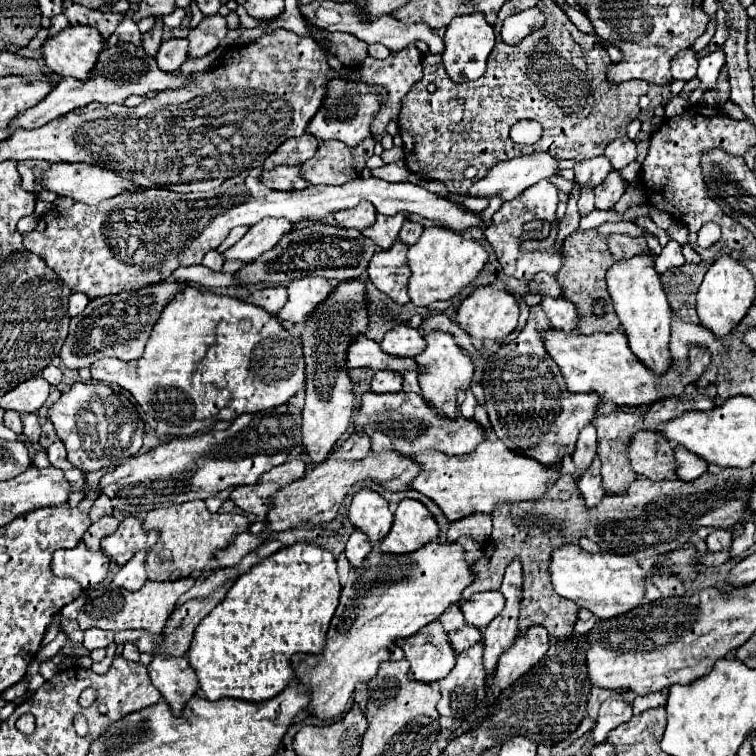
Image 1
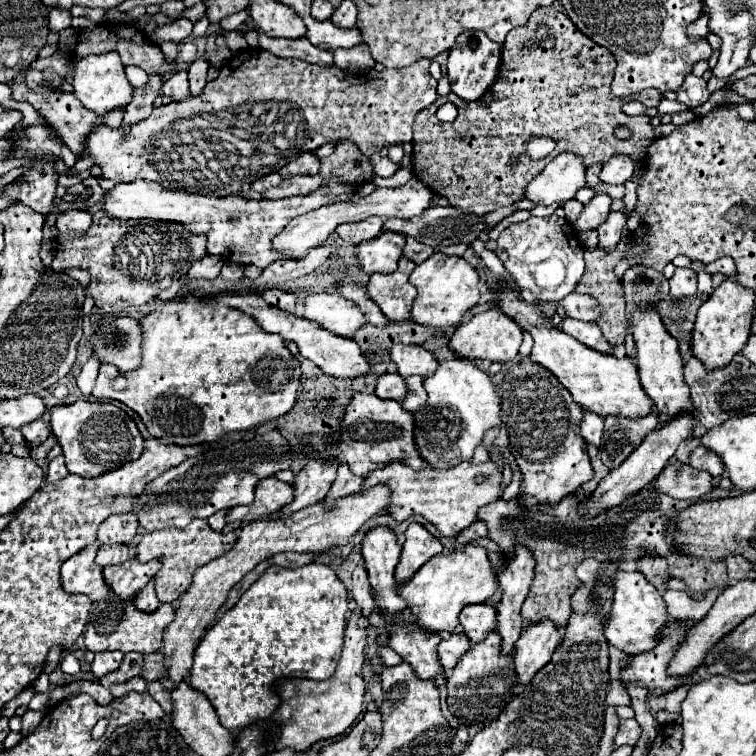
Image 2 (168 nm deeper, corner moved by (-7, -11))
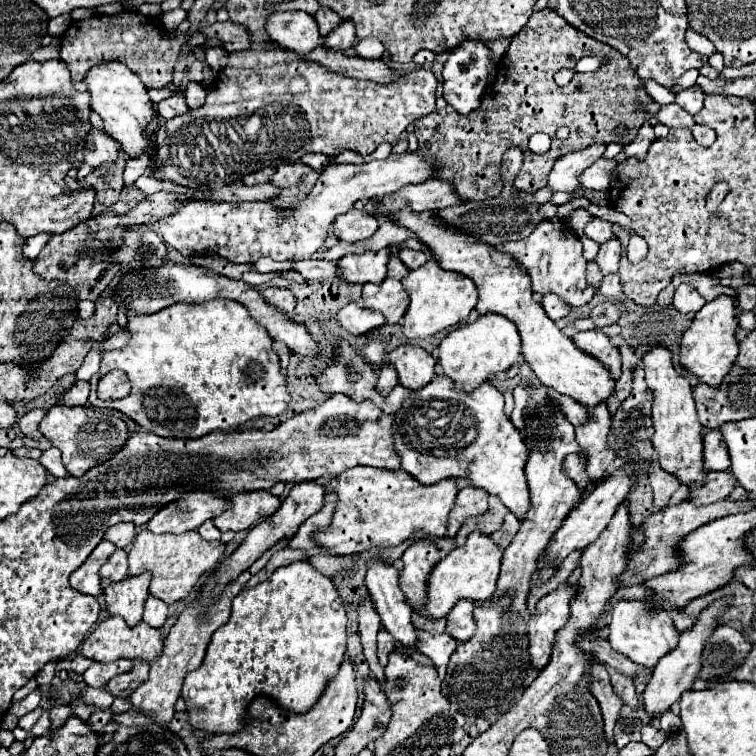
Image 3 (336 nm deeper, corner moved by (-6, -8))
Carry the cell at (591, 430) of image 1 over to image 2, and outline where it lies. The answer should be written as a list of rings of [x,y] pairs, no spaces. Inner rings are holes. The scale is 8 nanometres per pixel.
[[[585,410],[583,422],[581,422],[581,436],[585,436],[585,440],[589,444],[599,446],[601,444],[601,432],[603,432],[603,418]]]

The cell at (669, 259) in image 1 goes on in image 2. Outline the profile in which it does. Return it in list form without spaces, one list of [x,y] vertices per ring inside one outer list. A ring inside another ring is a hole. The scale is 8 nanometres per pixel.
[[[675,268],[675,274],[669,278],[671,298],[683,298],[697,292],[697,274],[691,268]]]

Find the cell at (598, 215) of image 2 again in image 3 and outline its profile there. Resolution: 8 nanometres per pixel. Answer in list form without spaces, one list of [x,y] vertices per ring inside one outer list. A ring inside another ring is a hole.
[[[594,217],[588,225],[586,225],[586,237],[596,241],[598,245],[602,245],[604,241],[610,241],[612,239],[612,223],[604,221],[604,219],[598,219]]]

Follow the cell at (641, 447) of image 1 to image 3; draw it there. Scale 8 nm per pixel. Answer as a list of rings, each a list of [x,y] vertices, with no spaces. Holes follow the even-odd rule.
[[[730,471],[706,473],[706,483],[698,489],[696,487],[690,489],[690,493],[692,493],[690,501],[694,505],[710,505],[710,503],[722,501],[732,493],[732,489],[736,485],[738,485],[738,481],[736,481],[736,477],[732,477]]]

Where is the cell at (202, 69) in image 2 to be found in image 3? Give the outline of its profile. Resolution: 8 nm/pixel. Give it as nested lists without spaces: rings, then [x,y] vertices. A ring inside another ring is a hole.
[[[188,83],[188,87],[184,91],[186,91],[186,105],[188,105],[188,109],[196,109],[196,107],[204,105],[206,91],[204,91],[204,87],[200,83]]]

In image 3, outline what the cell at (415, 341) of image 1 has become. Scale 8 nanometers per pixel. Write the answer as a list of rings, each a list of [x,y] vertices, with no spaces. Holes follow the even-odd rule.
[[[402,345],[398,349],[394,349],[388,355],[390,363],[394,365],[400,385],[406,389],[420,389],[424,385],[428,385],[434,379],[434,367],[436,367],[436,359],[424,351],[422,347],[416,345]]]

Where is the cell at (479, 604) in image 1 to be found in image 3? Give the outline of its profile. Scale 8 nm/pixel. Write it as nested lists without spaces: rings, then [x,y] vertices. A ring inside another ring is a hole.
[[[464,599],[464,601],[458,601],[452,607],[452,613],[448,613],[448,617],[446,617],[446,621],[448,621],[446,633],[450,637],[454,637],[458,643],[464,643],[474,635],[476,625],[474,625],[472,611],[474,611],[474,603]]]

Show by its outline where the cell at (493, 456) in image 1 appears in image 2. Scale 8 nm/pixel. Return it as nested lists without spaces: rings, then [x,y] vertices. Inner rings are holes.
[[[491,460],[485,464],[461,462],[457,464],[457,468],[443,468],[443,470],[437,470],[437,468],[413,470],[407,464],[393,462],[381,470],[369,472],[365,478],[363,490],[379,482],[389,484],[391,488],[391,504],[387,510],[397,522],[407,520],[415,512],[425,516],[431,524],[435,524],[443,536],[457,536],[461,530],[469,528],[469,524],[477,522],[479,508],[501,498],[503,472],[497,466],[497,462],[491,462]],[[477,476],[481,476],[483,480],[477,482]]]

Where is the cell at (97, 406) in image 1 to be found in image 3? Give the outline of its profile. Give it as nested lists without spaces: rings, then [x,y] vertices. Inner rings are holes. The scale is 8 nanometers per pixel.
[[[60,403],[48,409],[40,421],[40,433],[62,451],[64,467],[74,477],[84,475],[88,469],[118,453],[128,439],[128,427],[118,415],[102,413],[94,407],[66,407]]]

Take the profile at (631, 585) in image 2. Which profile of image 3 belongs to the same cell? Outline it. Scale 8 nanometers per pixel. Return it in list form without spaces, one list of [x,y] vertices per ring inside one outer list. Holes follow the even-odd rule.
[[[620,601],[612,609],[612,623],[608,641],[614,651],[630,657],[634,663],[654,669],[658,659],[676,649],[680,633],[676,631],[668,611],[650,609],[648,601]]]

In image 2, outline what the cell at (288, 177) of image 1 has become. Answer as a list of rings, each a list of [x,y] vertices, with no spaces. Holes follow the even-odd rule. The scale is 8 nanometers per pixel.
[[[275,172],[275,174],[269,174],[269,176],[253,182],[251,188],[253,188],[255,192],[265,192],[265,190],[269,190],[269,188],[273,188],[273,186],[277,186],[277,184],[281,184],[281,182],[283,182],[283,178]]]

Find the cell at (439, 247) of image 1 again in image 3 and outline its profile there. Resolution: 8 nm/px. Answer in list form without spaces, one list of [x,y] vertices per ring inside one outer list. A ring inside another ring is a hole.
[[[426,261],[420,269],[410,271],[408,277],[402,279],[402,285],[410,295],[410,305],[402,317],[402,331],[408,339],[432,337],[442,329],[464,323],[468,313],[478,303],[478,291],[472,279],[464,277],[462,273],[440,269],[436,261]]]

